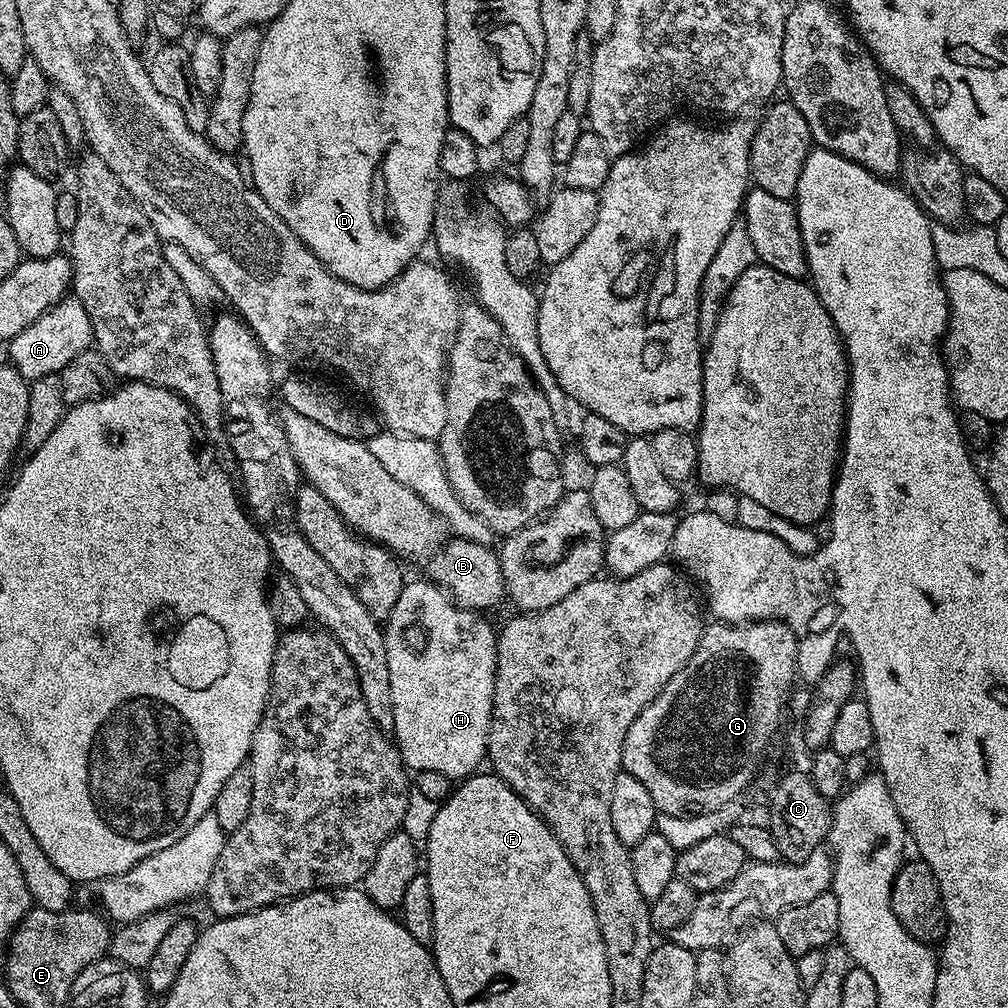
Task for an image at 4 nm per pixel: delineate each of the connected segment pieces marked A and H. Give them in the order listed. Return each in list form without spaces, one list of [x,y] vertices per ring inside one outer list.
[[[68,294],[52,308],[46,309],[30,326],[26,326],[22,334],[7,341],[7,359],[25,380],[31,382],[43,376],[57,375],[66,362],[70,362],[70,358],[78,358],[78,354],[93,347],[93,344],[90,314],[86,314],[86,306],[82,306],[75,295]]]
[[[427,578],[409,579],[405,583],[402,594],[398,594],[398,602],[394,602],[394,610],[390,610],[387,620],[383,621],[382,631],[386,642],[386,659],[390,666],[390,691],[394,698],[394,740],[400,750],[405,765],[413,773],[422,770],[438,770],[438,774],[446,774],[453,782],[463,781],[473,775],[481,763],[485,763],[488,755],[488,728],[492,725],[492,695],[496,681],[496,637],[497,633],[483,620],[479,611],[460,608],[452,602],[451,596]]]

